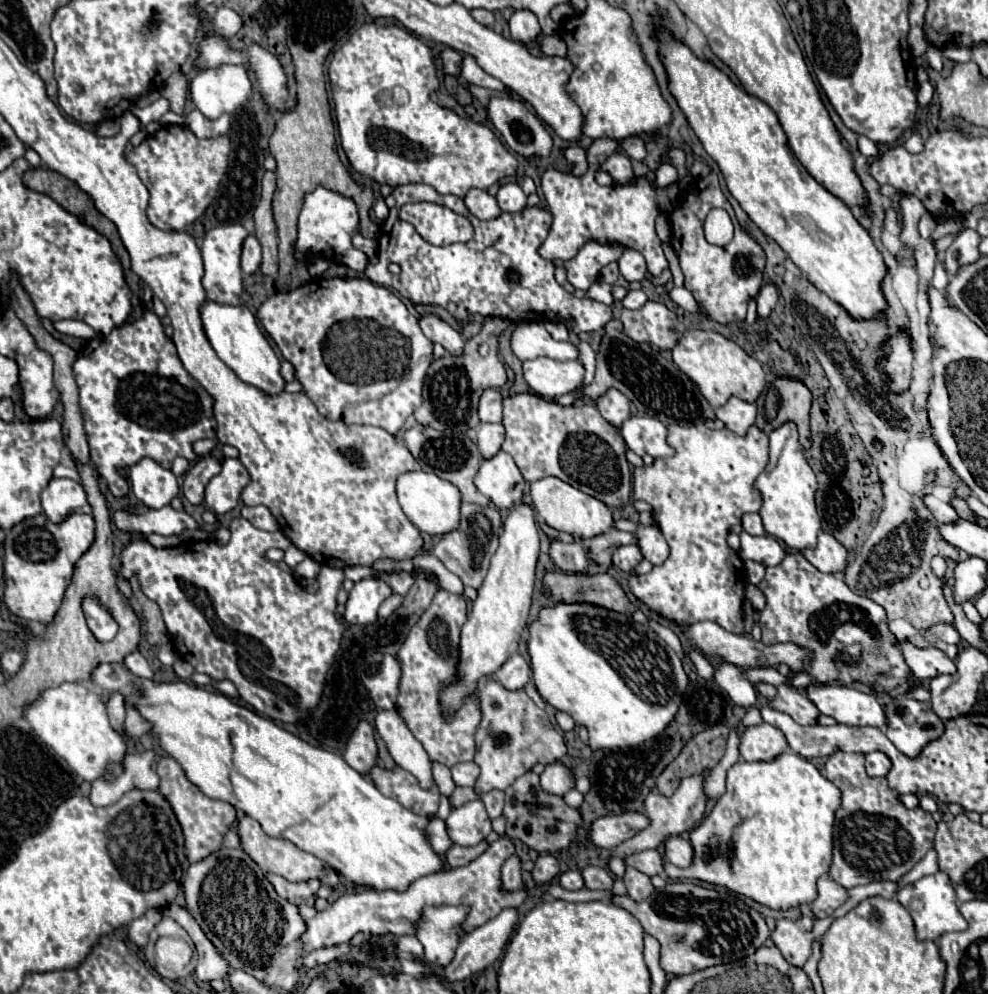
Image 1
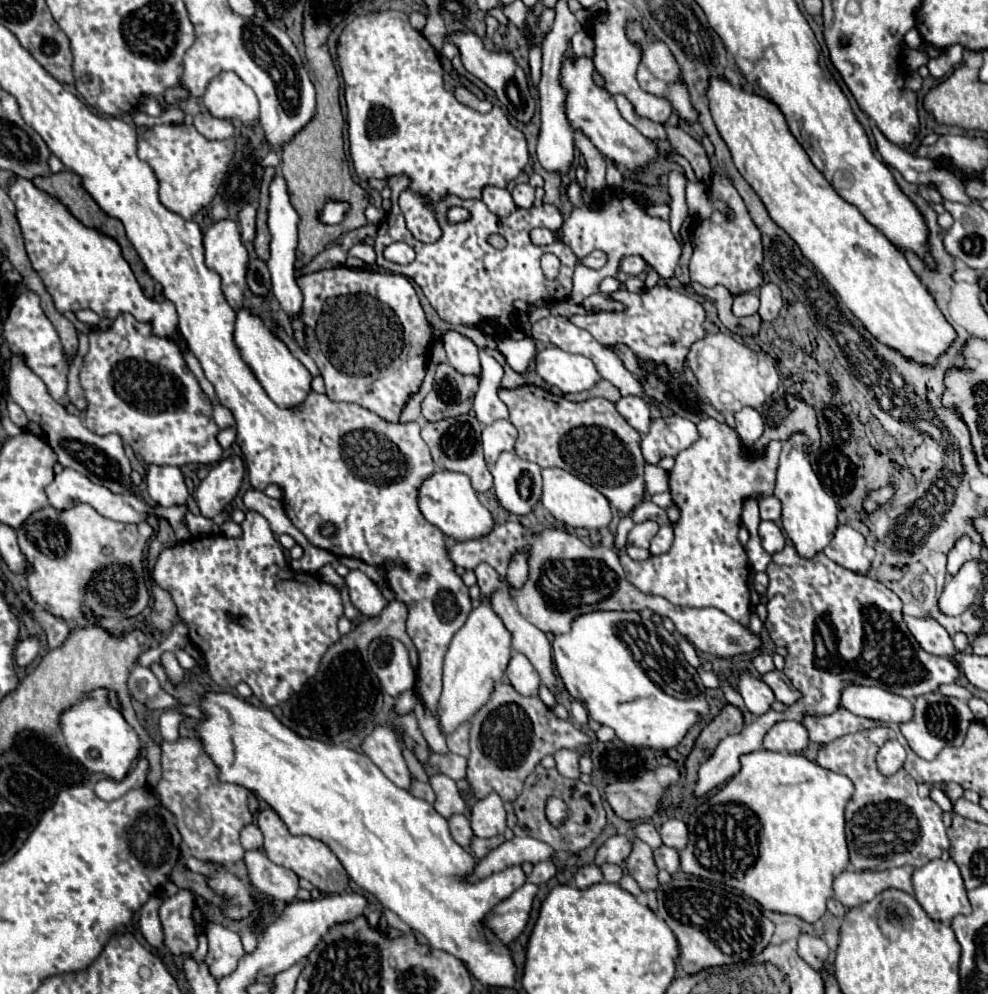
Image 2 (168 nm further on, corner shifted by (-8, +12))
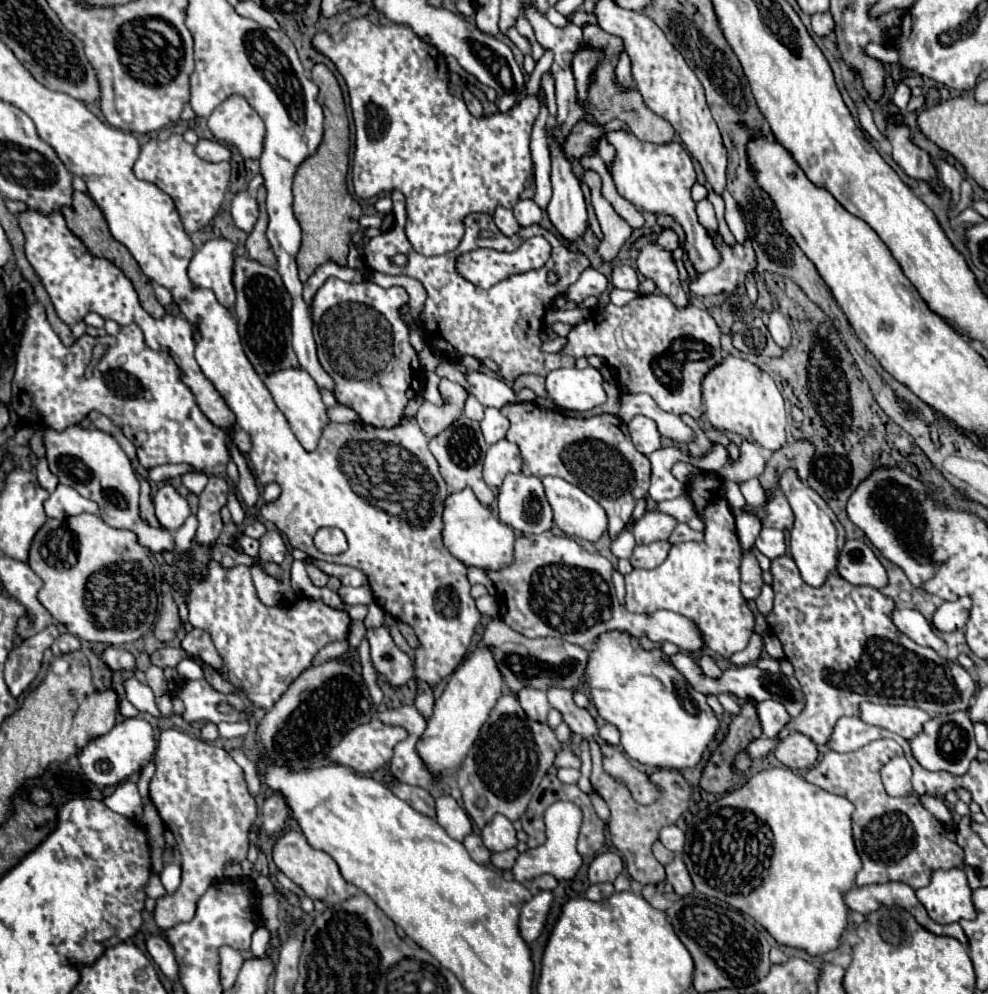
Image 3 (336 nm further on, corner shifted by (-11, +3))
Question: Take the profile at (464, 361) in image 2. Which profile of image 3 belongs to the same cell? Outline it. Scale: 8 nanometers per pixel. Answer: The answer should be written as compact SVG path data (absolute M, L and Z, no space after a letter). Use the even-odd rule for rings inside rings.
M476 370L466 372L466 380L470 384L470 392L476 396L476 400L482 406L502 408L504 404L508 404L508 388L510 386L504 380L488 376L484 372L476 372Z

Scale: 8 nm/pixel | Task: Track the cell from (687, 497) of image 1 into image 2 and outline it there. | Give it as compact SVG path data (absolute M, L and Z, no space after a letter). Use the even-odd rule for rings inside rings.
M703 419L699 423L699 429L701 429L701 439L695 441L689 449L681 451L675 457L675 467L669 471L671 495L675 505L681 509L681 519L675 523L673 547L667 553L645 561L633 561L623 553L619 561L627 581L635 585L641 593L665 597L667 601L679 607L715 607L727 613L737 623L747 625L749 623L749 589L745 581L749 577L749 563L747 563L747 553L737 539L737 533L741 527L741 507L743 507L743 501L753 493L759 493L763 497L773 495L781 443L771 441L763 457L749 459L741 439L725 423L719 423L715 419Z

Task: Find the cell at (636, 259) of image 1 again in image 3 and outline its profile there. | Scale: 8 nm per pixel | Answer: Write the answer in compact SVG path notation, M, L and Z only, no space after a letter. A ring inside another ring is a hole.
M614 266L612 270L612 284L614 288L624 288L624 290L636 290L638 288L638 274L632 266Z

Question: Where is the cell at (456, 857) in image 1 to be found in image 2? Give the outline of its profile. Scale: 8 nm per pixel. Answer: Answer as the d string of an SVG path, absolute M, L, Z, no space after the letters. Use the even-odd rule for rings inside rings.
M497 835L497 837L491 837L491 839L479 839L479 837L475 837L473 843L471 843L471 853L473 853L475 859L483 859L489 851L499 847L503 841L505 841L503 835Z

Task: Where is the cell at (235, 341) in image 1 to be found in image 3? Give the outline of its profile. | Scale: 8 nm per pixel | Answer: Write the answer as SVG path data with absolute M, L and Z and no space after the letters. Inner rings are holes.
M304 368L278 370L278 372L272 372L272 374L266 374L264 384L270 390L278 410L286 416L286 420L288 420L294 436L300 440L300 444L308 452L314 450L316 444L318 444L318 438L322 434L322 428L328 422L328 416L326 416L326 406L320 398L318 386L316 386L316 382L312 382L312 376Z

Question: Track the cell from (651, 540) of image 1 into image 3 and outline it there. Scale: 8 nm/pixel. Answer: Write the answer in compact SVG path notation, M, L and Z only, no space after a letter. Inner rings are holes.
M652 542L646 546L636 546L632 554L632 566L652 570L660 566L664 558L668 558L668 550L670 550L670 542Z

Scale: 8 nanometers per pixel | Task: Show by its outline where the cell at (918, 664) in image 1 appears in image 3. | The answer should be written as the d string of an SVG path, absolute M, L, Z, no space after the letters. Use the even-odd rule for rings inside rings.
M896 608L892 614L892 622L896 628L912 638L920 646L928 646L936 652L944 652L946 642L934 632L934 628L928 624L928 620L918 612L918 610L908 610L908 608Z

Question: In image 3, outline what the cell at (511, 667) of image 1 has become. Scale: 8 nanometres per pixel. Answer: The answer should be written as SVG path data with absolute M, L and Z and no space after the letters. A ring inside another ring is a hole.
M526 686L524 690L520 690L518 696L518 702L520 706L524 708L524 712L532 718L532 720L538 720L538 722L546 722L546 716L548 716L548 698L542 690L536 690L536 688L530 688Z

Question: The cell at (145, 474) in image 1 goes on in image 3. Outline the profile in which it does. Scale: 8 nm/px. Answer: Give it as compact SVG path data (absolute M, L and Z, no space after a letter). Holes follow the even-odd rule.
M164 482L158 488L158 492L154 494L154 506L158 520L166 530L180 528L184 520L190 516L190 506L186 498L170 482Z

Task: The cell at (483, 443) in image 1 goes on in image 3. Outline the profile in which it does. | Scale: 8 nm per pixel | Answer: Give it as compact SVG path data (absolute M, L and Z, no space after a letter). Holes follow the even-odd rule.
M506 438L492 444L486 452L484 460L484 482L490 488L498 488L508 472L518 472L522 466L520 450L514 442L508 442Z

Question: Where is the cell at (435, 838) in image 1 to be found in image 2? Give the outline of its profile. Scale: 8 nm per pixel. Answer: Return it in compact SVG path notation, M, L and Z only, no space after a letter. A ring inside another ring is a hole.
M453 815L449 819L449 829L451 829L451 835L453 839L463 847L463 849L469 849L471 847L471 841L473 841L473 829L471 829L471 823L465 815Z

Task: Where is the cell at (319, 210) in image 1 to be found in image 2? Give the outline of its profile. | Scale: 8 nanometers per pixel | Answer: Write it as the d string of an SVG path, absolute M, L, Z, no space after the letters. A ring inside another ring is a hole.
M327 201L323 213L321 213L321 221L327 223L327 225L337 225L343 221L345 213L347 213L349 205L347 203L341 203L341 201Z

